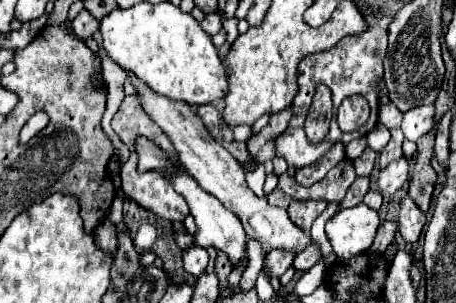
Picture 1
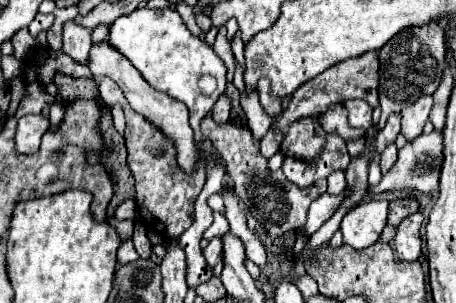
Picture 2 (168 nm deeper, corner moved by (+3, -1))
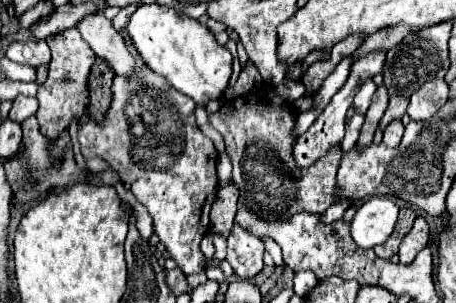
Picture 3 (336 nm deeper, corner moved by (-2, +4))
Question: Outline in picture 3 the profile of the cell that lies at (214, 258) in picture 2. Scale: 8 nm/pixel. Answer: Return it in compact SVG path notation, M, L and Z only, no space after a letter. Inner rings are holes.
M235 185L221 187L217 191L215 203L211 207L211 229L225 239L231 235L231 229L235 225L235 213L237 213L237 197L239 191Z

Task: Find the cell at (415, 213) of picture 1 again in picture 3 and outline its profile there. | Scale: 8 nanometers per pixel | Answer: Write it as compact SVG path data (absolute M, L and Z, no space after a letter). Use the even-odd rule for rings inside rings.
M417 217L415 219L415 223L413 223L413 227L411 227L411 231L403 237L403 241L401 241L401 247L399 247L399 261L403 263L403 265L407 265L407 263L411 263L413 259L415 259L415 255L421 251L421 249L425 249L425 245L427 245L427 241L429 241L429 227L427 227L427 221L423 219L423 217Z

